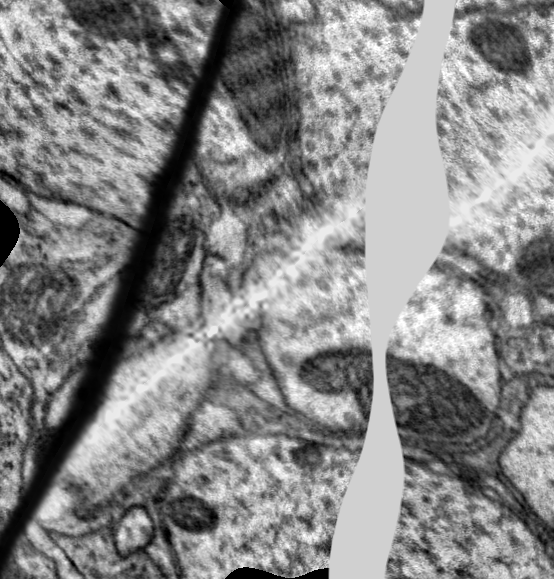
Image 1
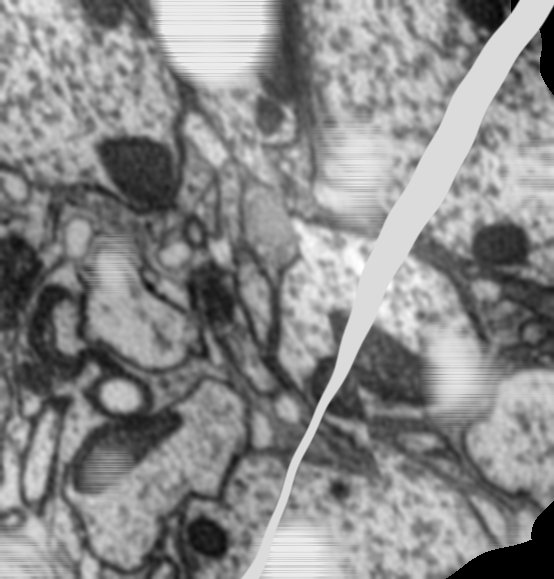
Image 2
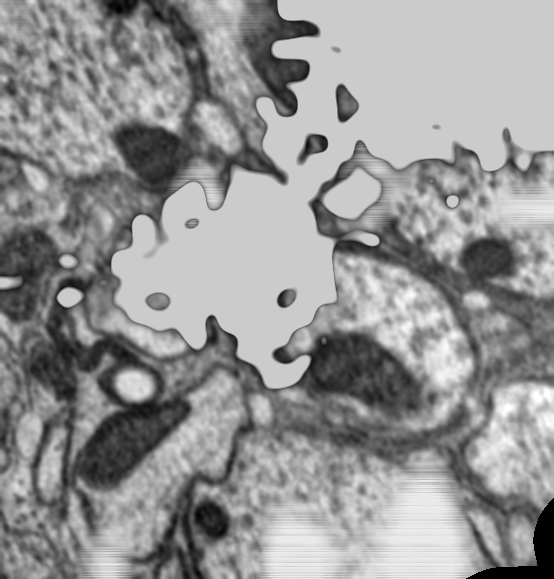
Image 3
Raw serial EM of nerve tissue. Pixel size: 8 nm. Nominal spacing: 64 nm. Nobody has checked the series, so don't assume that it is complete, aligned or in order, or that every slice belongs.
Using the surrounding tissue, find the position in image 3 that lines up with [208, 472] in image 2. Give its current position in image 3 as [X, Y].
[214, 458]

